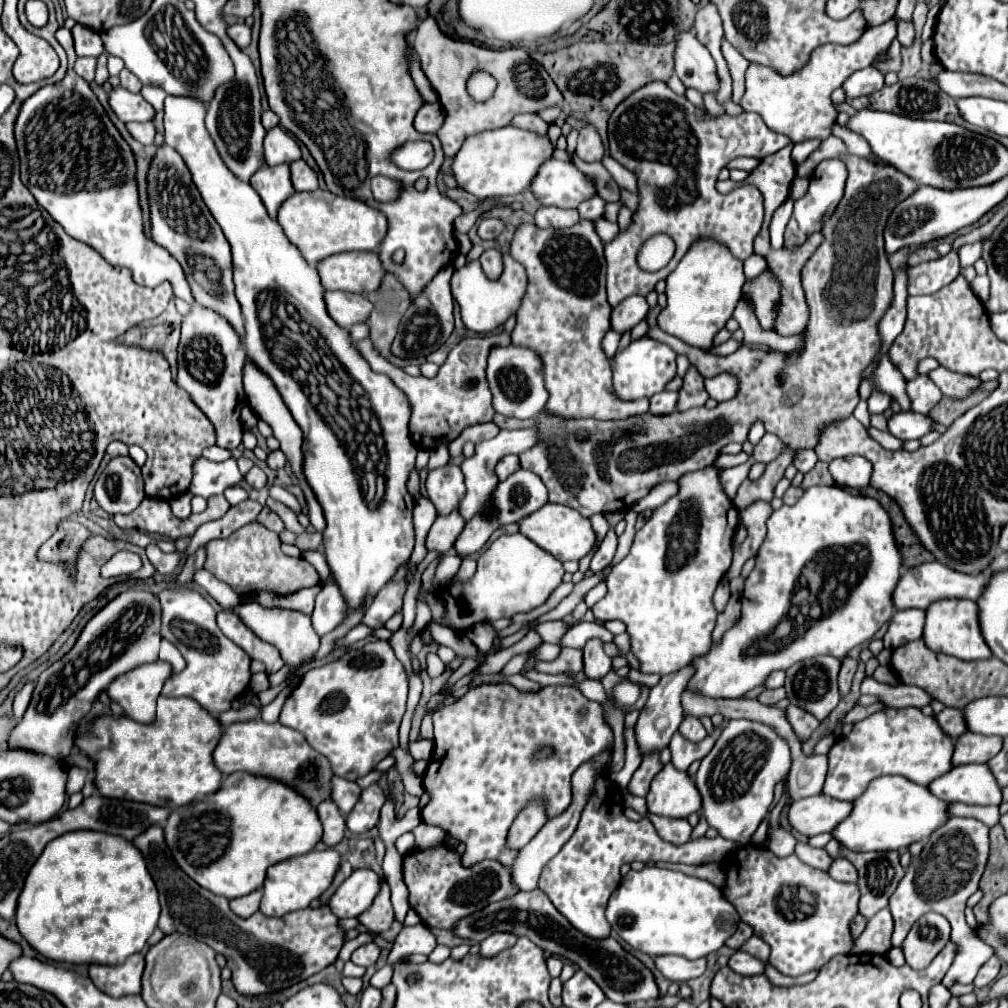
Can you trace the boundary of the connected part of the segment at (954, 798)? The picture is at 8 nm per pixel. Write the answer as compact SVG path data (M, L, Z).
M987 764L953 766L945 776L929 784L933 796L945 802L963 804L1001 804L1001 788L993 780Z

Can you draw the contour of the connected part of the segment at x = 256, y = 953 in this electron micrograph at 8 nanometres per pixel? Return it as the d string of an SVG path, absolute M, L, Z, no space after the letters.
M151 826L147 832L137 836L133 844L145 856L147 868L159 888L159 930L163 934L185 932L211 946L217 954L223 954L233 972L231 982L239 994L259 996L285 990L321 972L337 960L337 954L343 946L343 930L337 924L337 916L333 916L327 906L315 910L305 908L279 918L269 918L263 912L241 918L231 912L227 898L201 888L177 866L165 844L161 826Z

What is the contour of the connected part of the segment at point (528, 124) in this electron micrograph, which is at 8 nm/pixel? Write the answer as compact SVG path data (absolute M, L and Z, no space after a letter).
M519 114L513 118L513 126L521 128L521 130L529 130L529 132L537 132L539 136L547 134L547 124L545 120L541 120L537 114Z

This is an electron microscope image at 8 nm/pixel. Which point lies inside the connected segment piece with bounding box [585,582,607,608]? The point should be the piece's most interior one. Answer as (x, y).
(600, 590)

